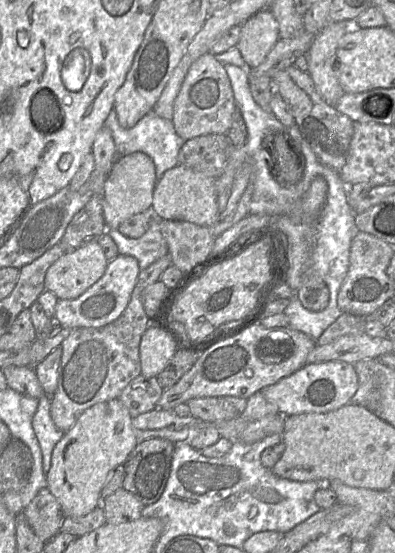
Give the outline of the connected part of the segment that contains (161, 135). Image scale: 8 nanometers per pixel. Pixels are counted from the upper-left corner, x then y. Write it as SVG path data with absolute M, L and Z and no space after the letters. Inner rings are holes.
M113 108L105 120L104 126L111 130L117 157L127 156L135 152L148 155L154 162L157 181L162 178L167 170L179 165L178 154L185 140L176 133L172 120L159 117L153 110L139 120L134 127L124 129L119 125L116 111Z

